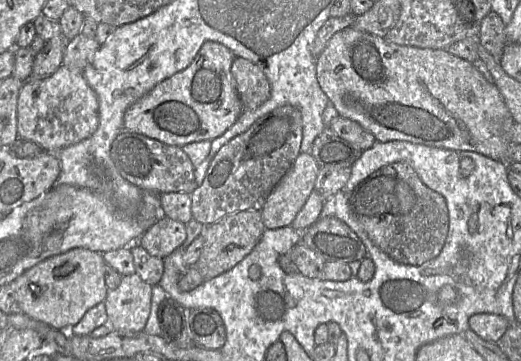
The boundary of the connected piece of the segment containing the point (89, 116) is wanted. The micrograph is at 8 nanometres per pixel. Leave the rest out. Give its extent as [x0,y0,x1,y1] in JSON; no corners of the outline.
[17,65,99,153]

